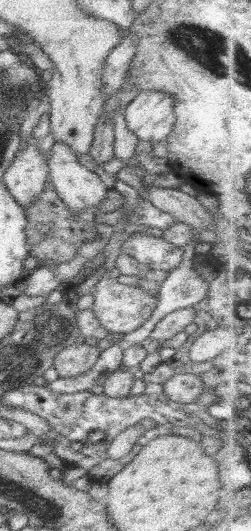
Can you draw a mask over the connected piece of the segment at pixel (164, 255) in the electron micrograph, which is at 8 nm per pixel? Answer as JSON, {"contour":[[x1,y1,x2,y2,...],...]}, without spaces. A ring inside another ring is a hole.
{"contour":[[144,232,124,235,125,241,121,250,150,269,170,272,182,262,184,248,162,237,147,235]]}

